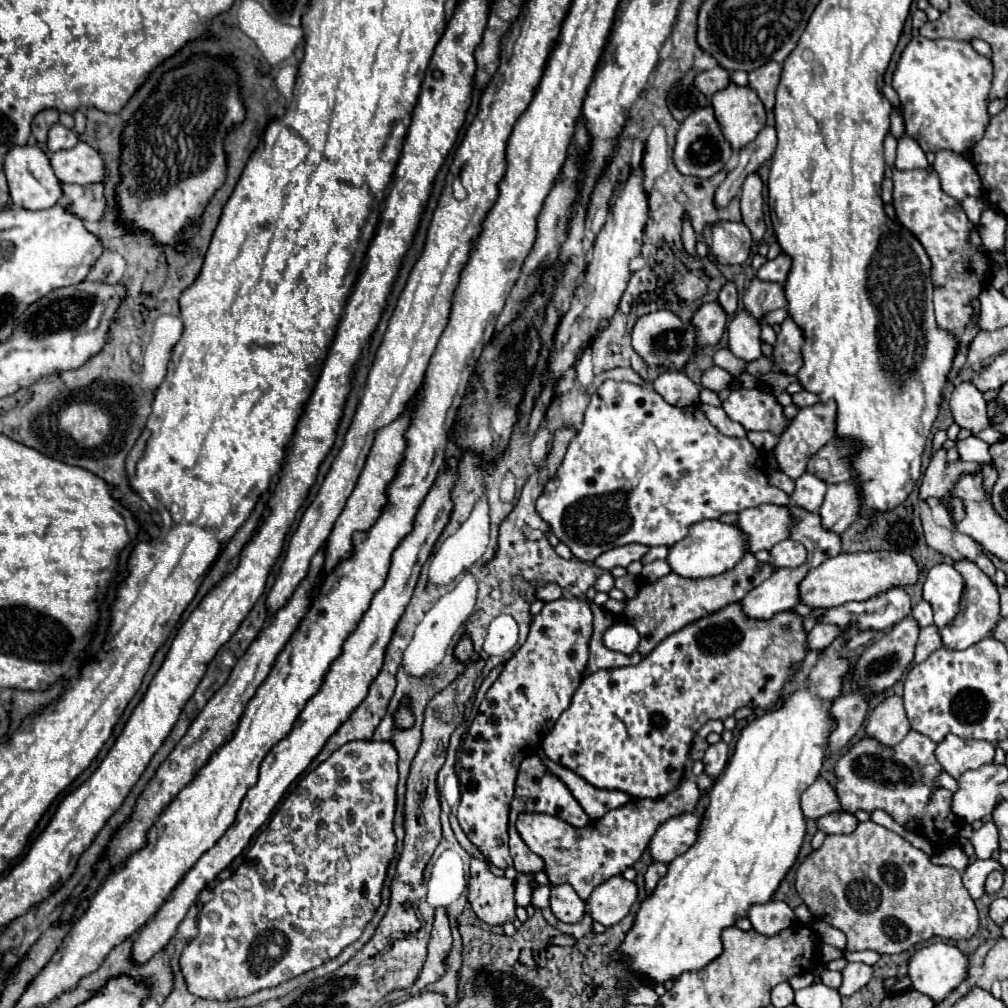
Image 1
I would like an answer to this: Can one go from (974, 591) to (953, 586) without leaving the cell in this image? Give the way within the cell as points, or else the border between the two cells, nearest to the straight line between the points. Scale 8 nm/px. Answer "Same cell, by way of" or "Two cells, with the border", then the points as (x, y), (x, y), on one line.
Two cells, with the border (939, 628), (953, 623), (961, 609), (965, 581), (962, 574), (954, 567), (954, 564)

